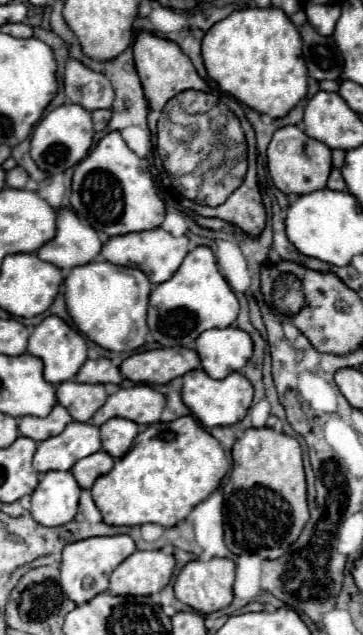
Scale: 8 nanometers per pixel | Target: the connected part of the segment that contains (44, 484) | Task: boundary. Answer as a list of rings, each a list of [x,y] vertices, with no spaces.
[[[45,472],[31,496],[31,516],[43,526],[61,526],[75,518],[81,488],[71,472]]]

